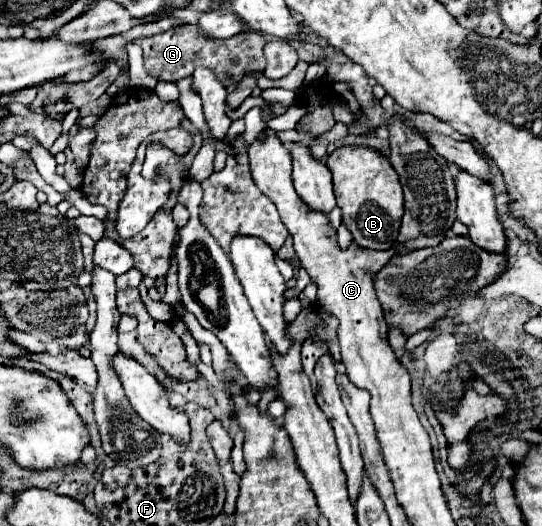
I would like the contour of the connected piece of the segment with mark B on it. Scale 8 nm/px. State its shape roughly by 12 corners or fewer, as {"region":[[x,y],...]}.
{"region":[[343,145],[327,155],[343,225],[389,249],[403,189],[387,157]]}

